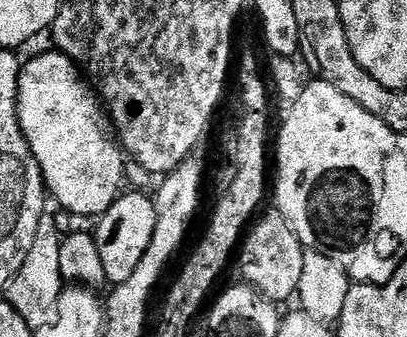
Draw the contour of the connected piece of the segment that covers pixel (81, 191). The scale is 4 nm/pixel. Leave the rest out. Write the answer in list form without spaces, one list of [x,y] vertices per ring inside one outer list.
[[[50,50],[20,66],[19,124],[41,169],[48,196],[71,215],[101,217],[124,190],[125,152],[113,134],[98,94],[89,86],[82,70],[62,51]]]

